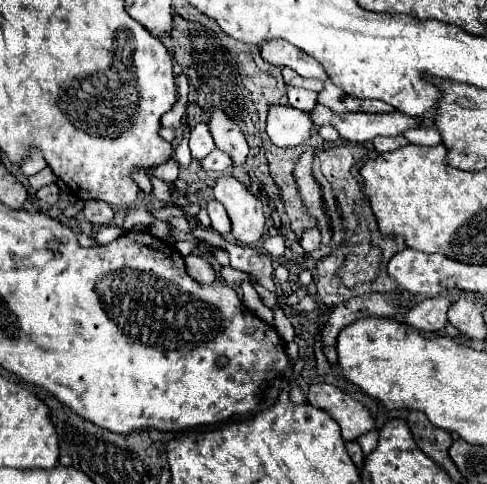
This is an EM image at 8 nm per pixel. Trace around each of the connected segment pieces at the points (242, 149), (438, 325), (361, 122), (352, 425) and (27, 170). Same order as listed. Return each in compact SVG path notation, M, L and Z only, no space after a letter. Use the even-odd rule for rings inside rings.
M212 109L212 117L210 117L208 127L210 127L210 133L214 137L216 147L230 153L234 159L234 165L240 165L246 161L250 147L244 139L244 133L240 131L240 127L236 125L234 119L230 119L220 109Z
M438 295L438 297L424 299L422 303L418 303L416 307L406 311L404 323L412 325L414 329L420 329L420 331L436 333L446 327L446 323L448 323L446 311L450 305L452 305L450 295Z
M316 105L314 111L310 113L314 125L334 125L340 133L342 139L348 141L370 141L378 135L384 137L394 137L402 135L408 129L416 129L424 125L424 119L420 117L406 117L406 113L390 111L390 113L344 113L344 115L334 115L330 109L324 105Z
M314 385L308 391L308 403L326 411L332 419L338 421L344 441L356 441L360 435L374 429L374 419L368 409L334 385Z
M32 151L30 153L30 157L22 163L22 173L24 175L36 175L38 171L42 171L46 167L46 161L44 161L44 157L42 157L42 153L40 151Z

